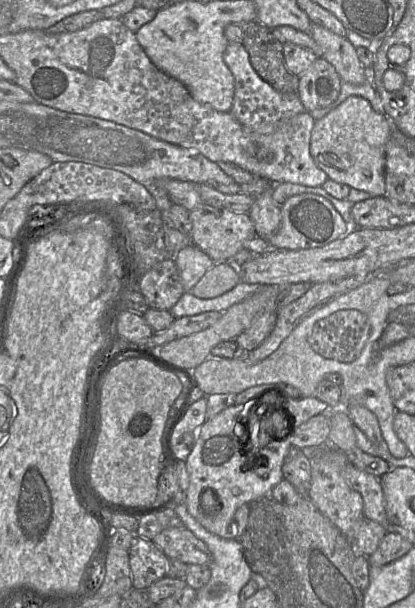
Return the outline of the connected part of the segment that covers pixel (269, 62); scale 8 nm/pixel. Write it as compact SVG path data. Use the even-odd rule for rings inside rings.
M252 21L243 24L243 42L249 61L256 73L275 90L282 93L297 93L298 75L291 73L285 66L283 44L277 40L270 28Z

